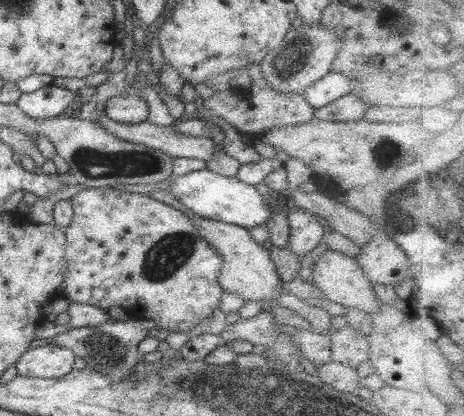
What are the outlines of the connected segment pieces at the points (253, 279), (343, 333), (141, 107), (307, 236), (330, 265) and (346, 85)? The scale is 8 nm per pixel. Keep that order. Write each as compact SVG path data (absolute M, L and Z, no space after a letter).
M186 213L192 224L196 226L198 234L222 256L223 265L219 277L219 284L225 291L238 293L244 301L258 300L263 313L269 313L278 304L276 297L282 295L282 282L279 280L275 264L272 262L269 250L262 243L256 242L249 233L249 229L228 224L224 221L204 218L196 213Z
M352 327L334 329L331 334L332 360L348 366L369 362L369 344L365 333Z
M117 95L105 104L106 116L121 124L141 124L149 115L148 104L138 95Z
M292 208L289 212L290 242L288 249L300 259L307 252L324 241L325 228L318 221L318 216L300 208Z
M326 250L318 256L312 268L310 281L325 297L345 308L358 308L369 315L380 310L381 302L372 290L370 280L365 276L362 267L355 257L350 257L337 250Z
M330 71L320 80L313 82L304 92L306 100L315 109L322 108L330 102L342 98L351 90L348 76Z

